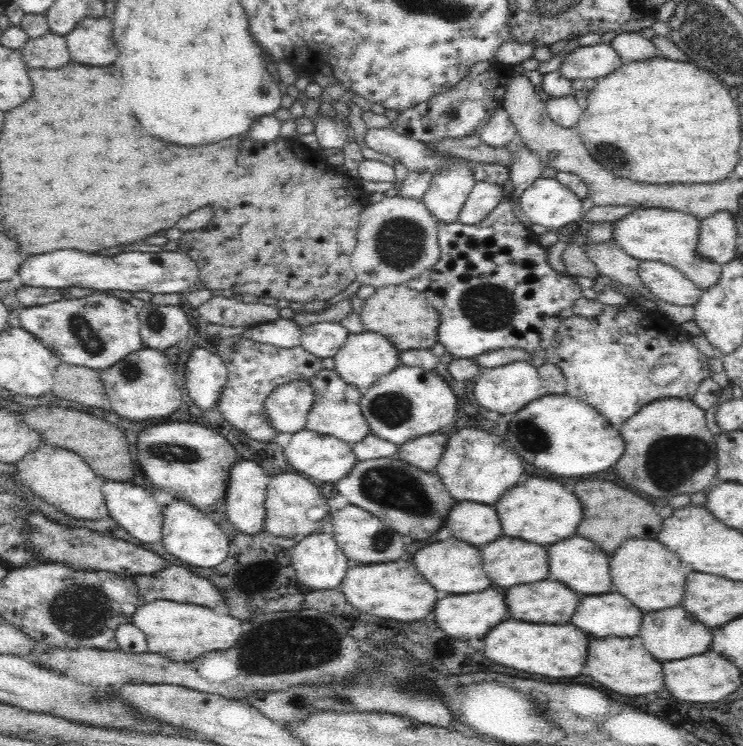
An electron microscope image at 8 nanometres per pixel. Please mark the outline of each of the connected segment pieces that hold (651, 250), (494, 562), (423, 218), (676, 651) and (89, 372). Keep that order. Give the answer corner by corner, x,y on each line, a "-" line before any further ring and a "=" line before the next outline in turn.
637,207
630,214
612,222
612,239
628,256
639,261
669,264
683,272
701,291
705,291
718,284
721,266
694,255
699,221
696,217
677,210
=
501,536
496,539
496,542
488,544
482,550
482,568
490,578
490,582
496,586
502,586
502,588
510,588
510,586
524,584
524,582
538,582
548,576
546,548
536,546
532,542
=
397,194
393,197
384,197
375,203
369,202
362,211
356,232
356,246
351,254
351,267
354,269
357,282
361,285
374,288
404,285
431,269
440,257
438,225
422,200
416,201
=
674,606
643,614
639,635
646,650
660,662
680,660
704,654
710,651
713,634
701,622
698,622
686,609
=
60,363
54,372
54,386
50,396
79,402
80,406
106,408
105,394
97,370

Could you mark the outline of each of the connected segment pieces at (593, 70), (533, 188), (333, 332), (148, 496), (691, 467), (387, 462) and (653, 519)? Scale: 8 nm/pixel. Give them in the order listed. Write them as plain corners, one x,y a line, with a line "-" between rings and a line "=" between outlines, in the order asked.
609,43
582,45
564,56
558,71
568,81
592,80
614,72
620,65
620,56
=
538,177
519,198
522,212
531,224
559,229
578,222
584,212
582,200
562,183
560,177
=
316,322
306,328
301,328
301,336
297,344
305,352
317,358
333,358
345,344
349,333
340,323
=
108,481
102,483
101,491
109,516
130,536
143,543
162,542
163,507
158,504
150,489
128,482
=
665,398
651,402
637,410
621,428
624,454
614,464
614,470
628,486
634,486
636,490
654,498
672,498
678,494
691,495
705,491
710,488
712,479
716,478
716,436
707,428
704,411
692,400
=
396,457
357,461
351,474
336,482
336,488
339,494
346,496
350,505
380,518
401,535
416,538
433,536
443,526
448,510
456,502
438,475
424,472
=
600,480
578,482
574,488
574,494
578,496
578,500
584,508
584,518
578,524
576,534
596,542
608,554
612,554
626,538
648,538
648,540
652,540
662,530
663,519
654,512
652,504
634,496
628,490
618,488
612,482
606,482
606,480
604,482
600,482

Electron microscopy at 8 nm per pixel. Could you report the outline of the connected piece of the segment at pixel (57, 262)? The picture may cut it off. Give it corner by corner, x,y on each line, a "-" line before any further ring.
56,250
52,254
30,256
17,270
23,286
40,288
68,288
80,286
94,291
124,290
124,292
150,292
150,294
182,294
199,286
196,263
183,252
124,252
114,258
82,254
76,250

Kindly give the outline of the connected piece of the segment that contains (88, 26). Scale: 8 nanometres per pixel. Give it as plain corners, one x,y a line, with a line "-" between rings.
84,17
65,39
74,62
86,66
108,66
118,58
112,40
113,24
108,17

